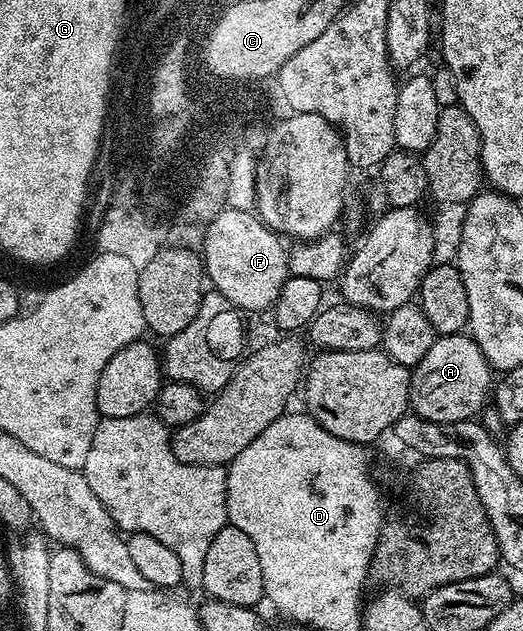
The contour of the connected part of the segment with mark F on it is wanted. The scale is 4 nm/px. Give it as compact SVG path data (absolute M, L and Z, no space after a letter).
M224 207L210 222L201 247L201 257L208 281L214 291L225 296L244 313L272 309L291 273L289 252L280 235L264 225L256 213L249 210Z

